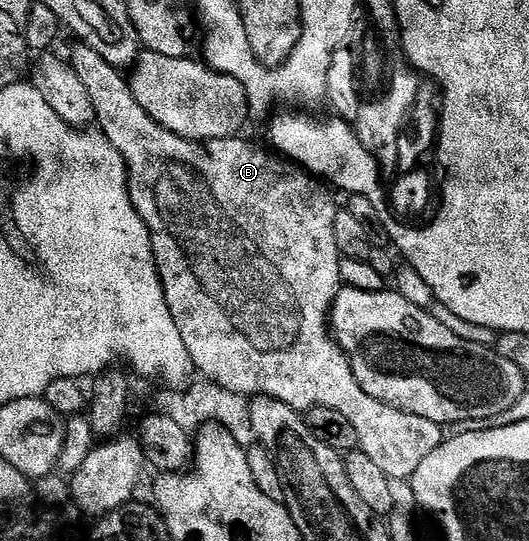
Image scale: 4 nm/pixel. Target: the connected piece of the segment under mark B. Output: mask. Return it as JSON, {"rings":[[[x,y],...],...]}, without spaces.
{"rings":[[[78,42],[75,45],[75,48],[68,53],[70,65],[76,70],[76,75],[80,77],[80,83],[88,89],[88,98],[92,98],[97,127],[126,160],[126,173],[130,176],[132,206],[138,211],[144,226],[148,226],[150,231],[152,254],[156,258],[156,266],[162,279],[164,298],[168,302],[168,310],[172,310],[172,318],[180,330],[180,338],[184,338],[184,347],[188,349],[195,369],[207,381],[218,384],[224,390],[234,392],[236,395],[247,398],[255,396],[276,398],[280,402],[298,409],[303,414],[314,407],[331,407],[332,410],[338,410],[352,422],[353,429],[356,430],[358,448],[364,454],[368,454],[368,458],[374,459],[379,464],[380,470],[384,470],[384,474],[388,474],[391,480],[413,478],[420,462],[424,462],[424,458],[428,458],[428,454],[432,454],[432,450],[436,450],[442,445],[444,428],[443,425],[436,422],[428,422],[428,418],[408,414],[404,410],[388,406],[368,395],[360,386],[360,382],[356,382],[356,374],[352,370],[349,358],[346,357],[342,347],[338,345],[338,341],[332,335],[330,307],[334,305],[338,291],[344,285],[340,278],[340,262],[343,258],[339,255],[336,246],[336,214],[340,208],[339,205],[334,205],[334,200],[330,197],[331,189],[319,177],[310,175],[303,168],[299,168],[298,165],[290,163],[289,160],[265,147],[262,149],[257,148],[254,144],[249,144],[248,141],[242,140],[243,138],[207,140],[202,143],[185,140],[164,130],[164,126],[157,124],[144,110],[144,106],[140,106],[140,102],[136,102],[130,89],[129,79],[119,69],[104,62],[104,58],[100,58],[100,54],[96,54],[96,50],[92,50],[87,44]]]}

